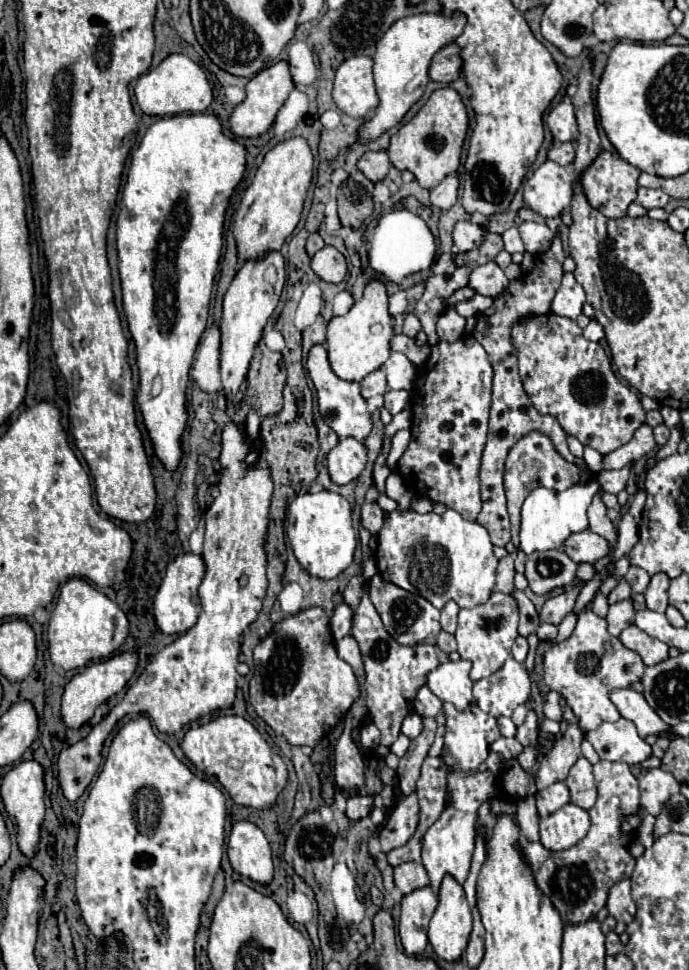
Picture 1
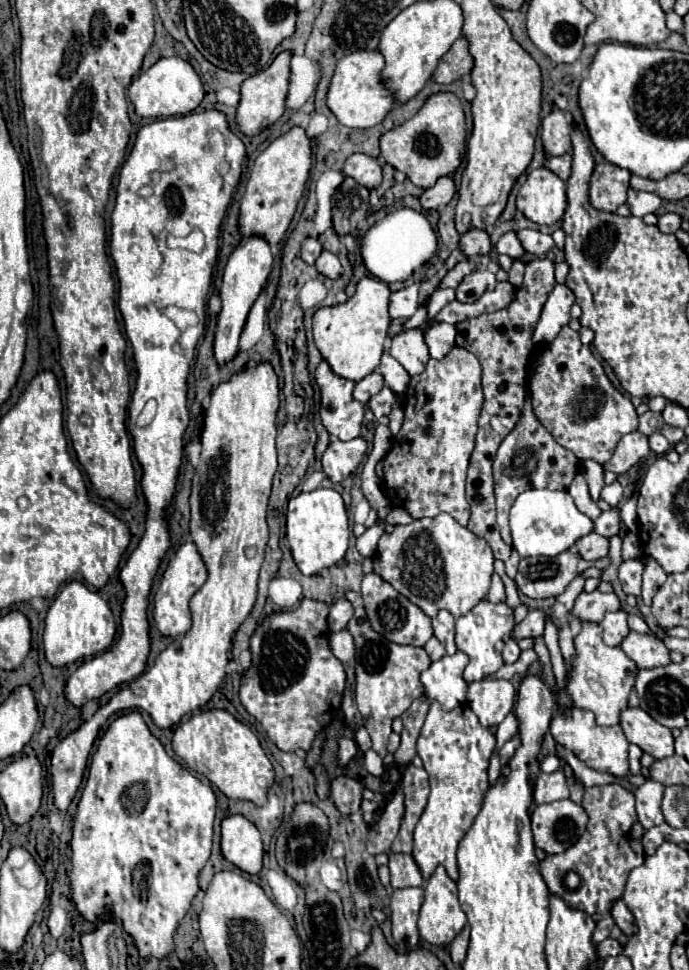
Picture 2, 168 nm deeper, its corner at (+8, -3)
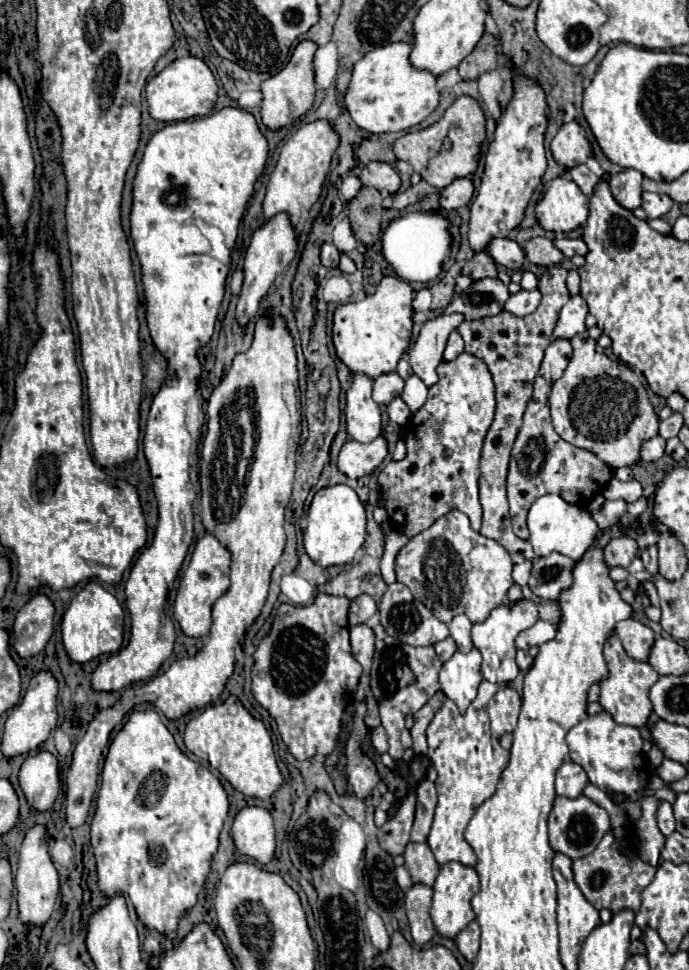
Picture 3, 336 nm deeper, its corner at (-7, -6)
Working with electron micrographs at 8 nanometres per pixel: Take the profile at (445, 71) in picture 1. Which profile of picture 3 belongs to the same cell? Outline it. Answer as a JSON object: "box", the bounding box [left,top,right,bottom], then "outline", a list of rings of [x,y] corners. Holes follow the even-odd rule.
{"box":[458,34,500,80],"outline":[[[484,34],[472,54],[468,54],[460,64],[458,64],[458,74],[462,80],[476,80],[484,72],[496,70],[498,64],[498,54],[500,54],[500,42],[492,34]]]}

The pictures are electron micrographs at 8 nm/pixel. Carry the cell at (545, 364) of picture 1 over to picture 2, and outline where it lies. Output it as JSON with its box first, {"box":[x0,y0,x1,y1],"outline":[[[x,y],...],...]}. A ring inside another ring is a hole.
{"box":[529,327,637,465],"outline":[[[563,327],[551,343],[535,345],[531,357],[535,359],[535,373],[529,379],[529,391],[535,417],[561,447],[573,451],[581,461],[591,459],[605,465],[619,439],[637,431],[633,403],[615,389],[603,365],[579,341],[579,333],[569,327]]]}

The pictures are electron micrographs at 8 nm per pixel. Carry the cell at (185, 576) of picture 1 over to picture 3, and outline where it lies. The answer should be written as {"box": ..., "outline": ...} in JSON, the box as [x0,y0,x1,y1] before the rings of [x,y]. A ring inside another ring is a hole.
{"box":[174,534,230,638],"outline":[[[204,534],[196,542],[190,564],[180,578],[180,586],[174,602],[174,620],[180,624],[186,636],[194,636],[194,638],[208,636],[212,624],[212,616],[210,616],[212,604],[228,590],[230,586],[228,576],[230,576],[230,552],[212,534]]]}

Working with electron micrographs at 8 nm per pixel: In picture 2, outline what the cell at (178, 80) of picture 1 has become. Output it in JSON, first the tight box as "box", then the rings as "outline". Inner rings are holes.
{"box":[129,57,203,119],"outline":[[[165,57],[151,65],[145,73],[133,79],[129,87],[129,99],[135,105],[135,113],[149,119],[159,117],[173,117],[173,115],[187,115],[195,111],[203,99],[203,83],[191,63],[181,57]]]}

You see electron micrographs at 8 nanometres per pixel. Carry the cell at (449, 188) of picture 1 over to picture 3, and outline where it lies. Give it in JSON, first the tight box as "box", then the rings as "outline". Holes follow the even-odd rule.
{"box":[440,178,474,210],"outline":[[[458,178],[440,192],[440,206],[444,210],[456,210],[460,206],[466,206],[472,194],[474,194],[474,186],[470,178]]]}

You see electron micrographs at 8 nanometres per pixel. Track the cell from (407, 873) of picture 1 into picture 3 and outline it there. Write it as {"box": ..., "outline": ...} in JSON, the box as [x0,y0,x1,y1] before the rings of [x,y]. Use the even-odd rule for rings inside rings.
{"box":[404,842,440,886],"outline":[[[410,842],[404,852],[404,866],[410,872],[414,884],[434,886],[434,880],[440,872],[440,866],[434,860],[434,854],[428,844],[414,844]]]}

